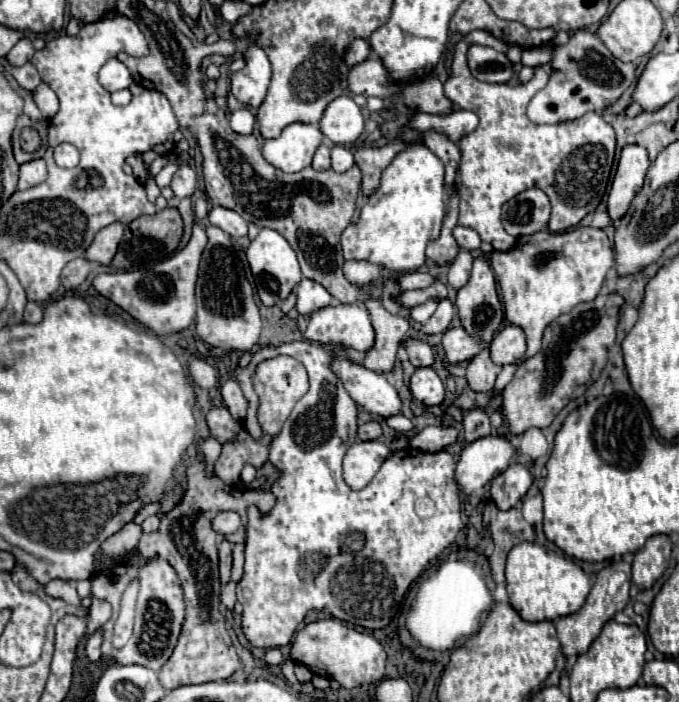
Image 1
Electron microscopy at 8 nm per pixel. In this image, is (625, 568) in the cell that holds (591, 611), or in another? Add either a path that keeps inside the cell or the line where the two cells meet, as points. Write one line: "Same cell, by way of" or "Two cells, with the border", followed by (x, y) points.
Same cell, by way of (595, 612), (604, 581), (610, 571)

